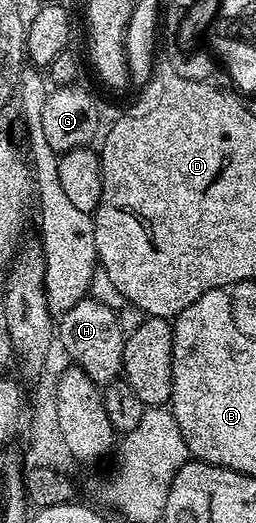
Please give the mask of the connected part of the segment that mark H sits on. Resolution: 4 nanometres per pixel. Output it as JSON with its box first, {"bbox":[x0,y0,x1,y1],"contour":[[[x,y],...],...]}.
{"bbox":[55,297,126,385],"contour":[[[91,297],[81,299],[63,314],[55,327],[59,347],[70,355],[72,366],[83,369],[98,385],[113,382],[123,371],[123,349],[126,333],[120,328],[118,312]]]}

